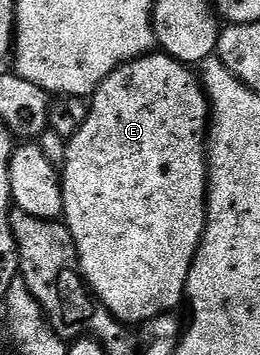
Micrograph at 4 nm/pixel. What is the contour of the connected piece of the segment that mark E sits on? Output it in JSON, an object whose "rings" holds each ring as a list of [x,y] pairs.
{"rings":[[[154,51],[145,57],[137,57],[136,60],[130,61],[127,65],[121,65],[116,71],[112,71],[112,75],[108,75],[108,79],[104,79],[104,83],[100,83],[100,87],[89,98],[89,109],[87,118],[84,123],[74,133],[73,137],[67,140],[66,143],[66,160],[60,166],[60,176],[62,178],[62,217],[64,224],[70,228],[70,234],[74,240],[74,246],[78,252],[78,262],[82,268],[82,276],[85,277],[87,285],[90,286],[90,292],[97,297],[114,318],[125,323],[130,327],[141,326],[142,322],[150,321],[153,317],[159,317],[161,313],[174,313],[177,310],[177,305],[183,304],[186,296],[186,284],[188,283],[188,271],[194,262],[196,251],[202,242],[202,236],[206,230],[206,190],[208,188],[208,122],[210,120],[210,102],[206,95],[206,90],[202,88],[202,82],[199,74],[195,72],[189,64],[182,64],[176,58],[172,58],[169,54],[163,51]]]}

